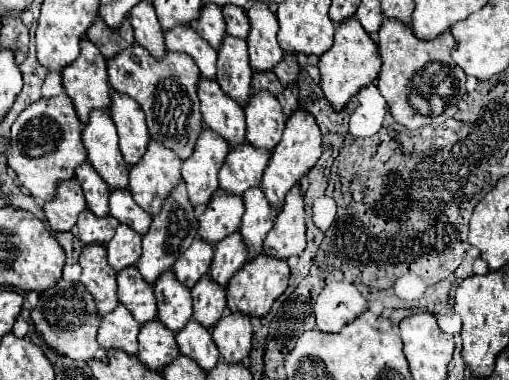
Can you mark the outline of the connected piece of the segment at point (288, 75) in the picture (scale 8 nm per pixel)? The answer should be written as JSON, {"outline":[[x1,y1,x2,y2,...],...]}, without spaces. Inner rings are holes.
{"outline":[[286,52,284,58,278,62,278,66,274,66,274,72,276,72,276,76,282,80,284,86,286,86,288,82,294,82,296,76,298,76,298,72,300,72,300,66,298,66,298,62,296,62,296,54]]}

